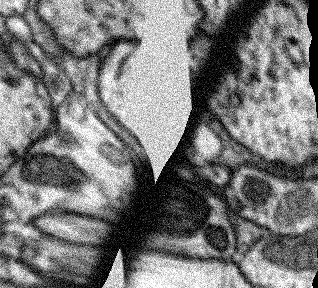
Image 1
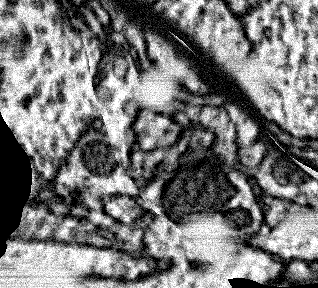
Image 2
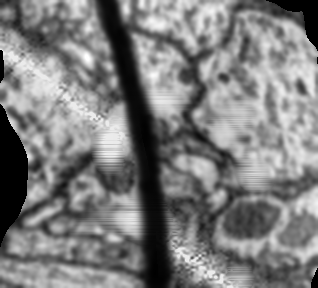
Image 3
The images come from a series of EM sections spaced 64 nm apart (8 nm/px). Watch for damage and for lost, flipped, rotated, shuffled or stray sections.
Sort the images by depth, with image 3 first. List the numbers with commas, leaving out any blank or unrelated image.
3, 2, 1

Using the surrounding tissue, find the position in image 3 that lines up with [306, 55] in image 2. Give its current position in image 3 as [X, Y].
[273, 100]

